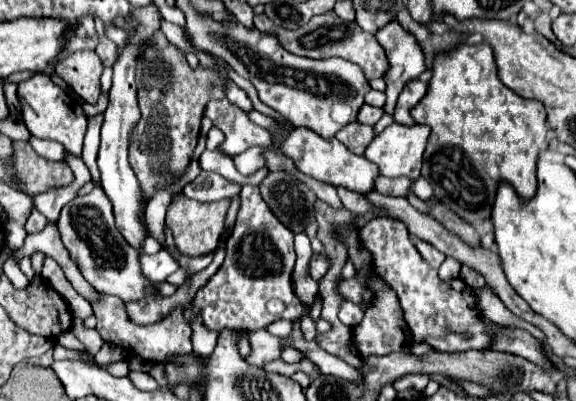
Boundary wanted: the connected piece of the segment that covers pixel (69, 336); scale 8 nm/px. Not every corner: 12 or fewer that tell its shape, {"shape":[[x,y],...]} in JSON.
{"shape":[[63,332],[57,338],[61,346],[85,352],[85,346],[73,332]]}

